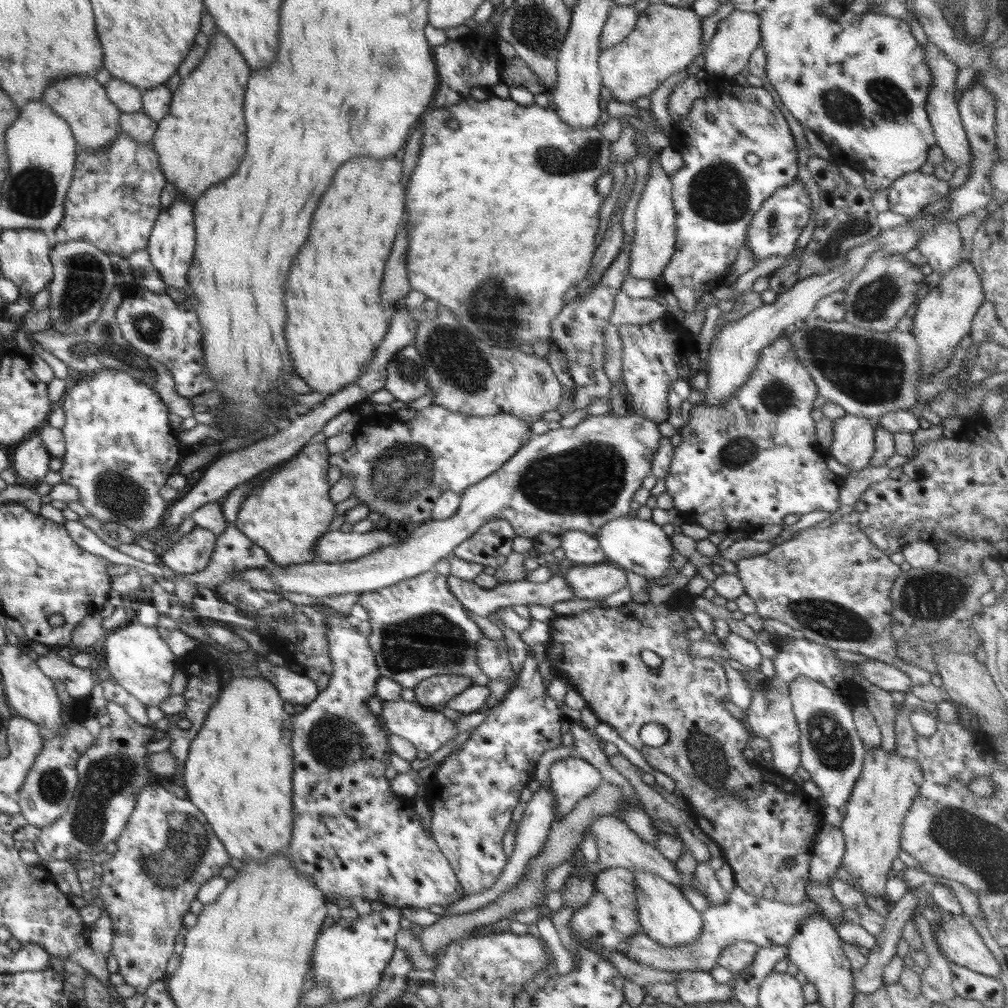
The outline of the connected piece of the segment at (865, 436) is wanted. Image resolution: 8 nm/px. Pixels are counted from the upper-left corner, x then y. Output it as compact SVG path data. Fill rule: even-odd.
M847 413L843 418L834 420L833 441L826 450L828 456L848 467L853 473L866 467L875 450L875 425L862 416Z

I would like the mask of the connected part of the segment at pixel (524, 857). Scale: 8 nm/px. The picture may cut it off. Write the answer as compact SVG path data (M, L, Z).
M542 785L538 792L534 792L532 799L527 802L526 809L524 810L520 823L517 826L514 850L512 850L512 855L508 858L504 870L502 870L500 878L496 880L496 884L494 884L489 890L484 890L482 893L466 895L462 899L449 904L448 907L446 907L444 917L456 916L456 914L464 914L466 912L472 912L472 910L478 908L484 908L484 905L494 902L494 900L497 900L504 891L508 891L508 889L512 887L512 884L516 884L516 882L522 878L526 864L529 862L530 858L536 856L545 844L550 829L554 824L554 820L550 789Z

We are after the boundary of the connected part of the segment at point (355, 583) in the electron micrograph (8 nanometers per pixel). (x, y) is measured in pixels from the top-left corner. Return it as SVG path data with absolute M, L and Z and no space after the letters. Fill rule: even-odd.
M610 413L586 417L583 422L573 428L560 427L545 434L532 434L500 470L496 470L488 478L484 478L478 484L462 492L460 508L452 518L428 520L400 541L376 549L358 560L343 563L314 560L294 563L286 567L274 564L268 567L236 570L232 573L232 578L228 576L228 580L244 580L256 590L276 593L286 590L286 592L300 592L320 598L328 595L348 594L348 592L363 593L381 589L434 569L437 562L449 557L454 548L470 538L482 524L497 518L510 522L516 535L531 539L548 531L562 536L562 533L568 529L582 530L590 535L598 536L598 531L606 522L633 513L630 502L634 498L634 492L643 487L643 480L651 474L652 458L662 438L658 431L659 425L660 423L648 421L635 413L629 416L617 416Z

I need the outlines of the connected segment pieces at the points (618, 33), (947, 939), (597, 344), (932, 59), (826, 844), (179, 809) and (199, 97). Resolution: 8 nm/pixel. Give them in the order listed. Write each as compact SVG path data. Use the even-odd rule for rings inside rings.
M614 5L600 35L600 50L622 42L634 30L639 15L635 5Z
M964 913L942 922L934 938L949 961L984 976L997 978L1000 974L1000 964Z
M622 246L614 263L606 270L604 277L590 294L580 294L563 306L551 324L549 336L550 347L547 361L562 383L562 400L555 409L562 415L568 415L576 409L584 409L597 398L608 397L612 388L606 372L604 372L604 330L609 325L612 308L618 289L629 276L629 257L631 247Z
M930 41L924 47L926 64L932 74L932 85L929 86L927 113L931 122L936 145L943 151L945 157L954 161L960 167L966 165L971 159L971 149L967 134L961 122L961 116L956 101L956 75L960 70L957 63L952 62L940 47Z
M827 821L822 822L822 828L816 834L808 881L814 884L828 884L837 873L844 852L842 830Z
M144 785L138 789L137 806L116 846L118 850L113 857L101 864L103 876L99 896L114 924L112 952L119 964L120 976L126 984L134 986L138 994L145 994L153 982L166 979L168 960L180 947L182 918L205 882L220 875L222 868L230 864L230 856L202 811L190 799L178 798L162 785Z
M216 32L210 38L210 46L200 66L182 80L182 84L173 92L170 110L162 120L157 122L157 130L151 138L153 148L158 154L162 173L166 182L173 184L180 192L177 198L194 203L212 184L234 174L238 162L246 152L246 122L244 122L244 92L250 78L248 63L228 36Z

